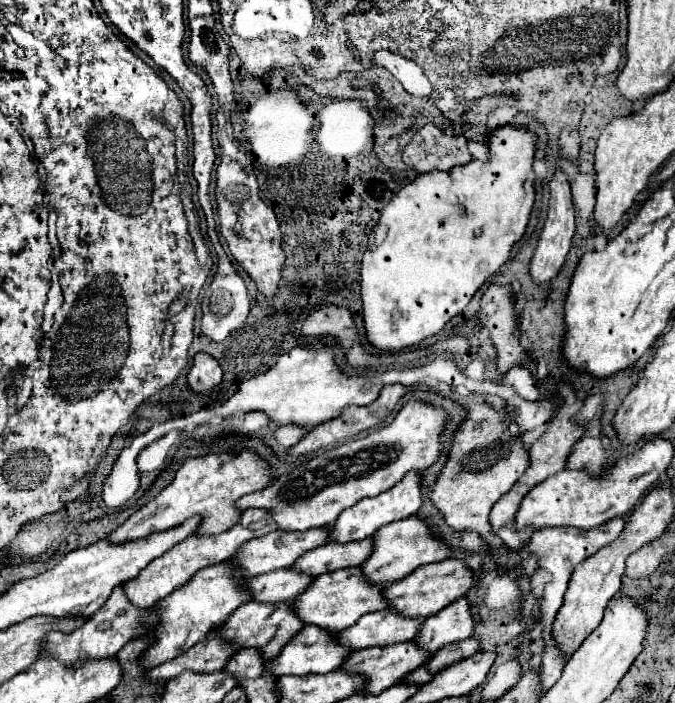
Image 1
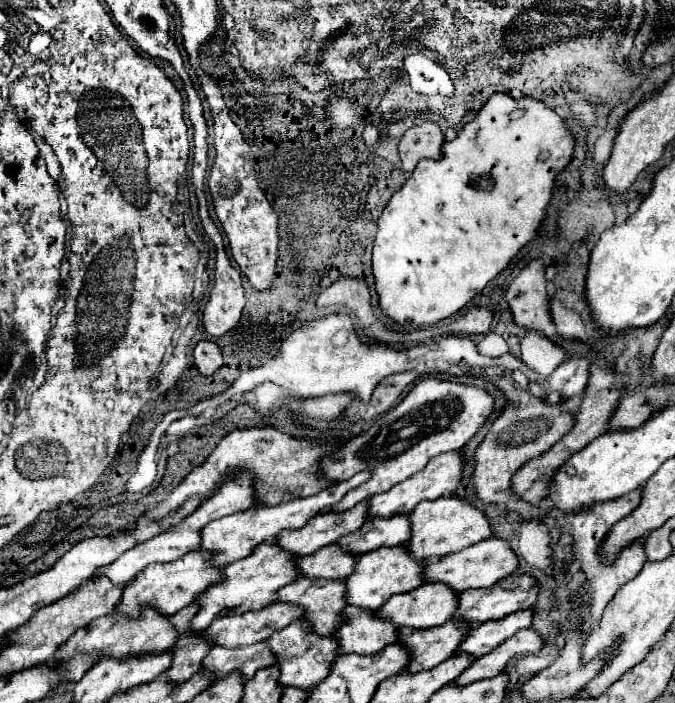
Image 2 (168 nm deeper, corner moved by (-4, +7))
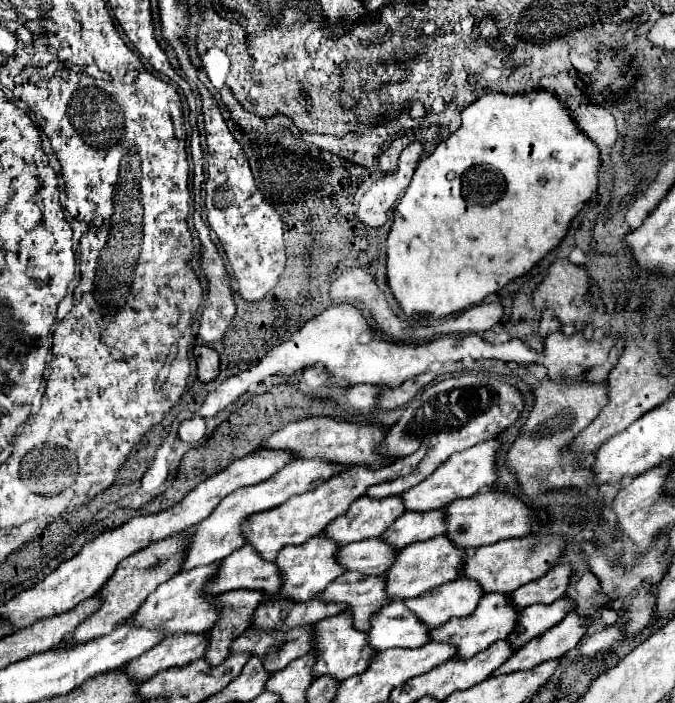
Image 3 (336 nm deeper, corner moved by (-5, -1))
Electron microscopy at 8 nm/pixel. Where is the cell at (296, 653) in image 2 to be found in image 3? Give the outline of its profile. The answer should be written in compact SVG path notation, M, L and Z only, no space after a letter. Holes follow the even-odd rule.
M339 613L335 617L323 619L313 625L315 629L315 663L313 663L313 675L331 675L337 681L343 681L355 673L363 673L367 669L369 659L375 655L371 647L367 647L367 635L359 633L351 625L351 615L349 613Z

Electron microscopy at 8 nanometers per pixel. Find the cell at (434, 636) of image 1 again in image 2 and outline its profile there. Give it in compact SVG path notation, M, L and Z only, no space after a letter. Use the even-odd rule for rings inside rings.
M514 573L502 581L498 581L494 587L486 587L486 589L468 589L460 593L460 603L458 603L458 611L454 613L454 617L464 617L468 619L472 625L482 625L490 619L500 619L506 617L508 613L520 611L520 609L528 609L536 603L538 599L538 589L540 583L536 581L536 577L532 573Z

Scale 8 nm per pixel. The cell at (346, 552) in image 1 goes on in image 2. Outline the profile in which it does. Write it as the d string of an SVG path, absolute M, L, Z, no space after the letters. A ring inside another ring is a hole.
M406 515L398 517L374 517L366 521L358 533L350 533L338 541L344 549L362 555L380 547L394 547L404 545L410 541L410 521Z

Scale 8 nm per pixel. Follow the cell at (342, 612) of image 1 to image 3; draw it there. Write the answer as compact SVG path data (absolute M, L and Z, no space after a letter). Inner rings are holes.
M443 535L429 539L429 541L407 545L395 555L393 565L387 569L385 593L389 601L403 601L403 599L419 597L431 591L433 587L455 581L459 577L461 563L463 563L463 551L455 549L455 545L451 545L451 541L447 541L447 537Z

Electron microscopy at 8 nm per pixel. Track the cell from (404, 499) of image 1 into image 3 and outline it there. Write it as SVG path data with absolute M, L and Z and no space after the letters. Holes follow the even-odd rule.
M483 441L463 453L455 453L451 459L447 459L443 465L439 465L439 469L435 469L435 473L431 473L431 477L427 477L425 481L421 481L417 487L407 489L407 493L401 493L401 501L405 505L407 511L415 511L415 513L425 513L425 511L433 511L433 509L443 509L445 505L449 505L451 501L459 499L459 497L471 497L475 493L479 493L481 489L491 489L493 481L495 481L495 451L497 451L497 441Z

